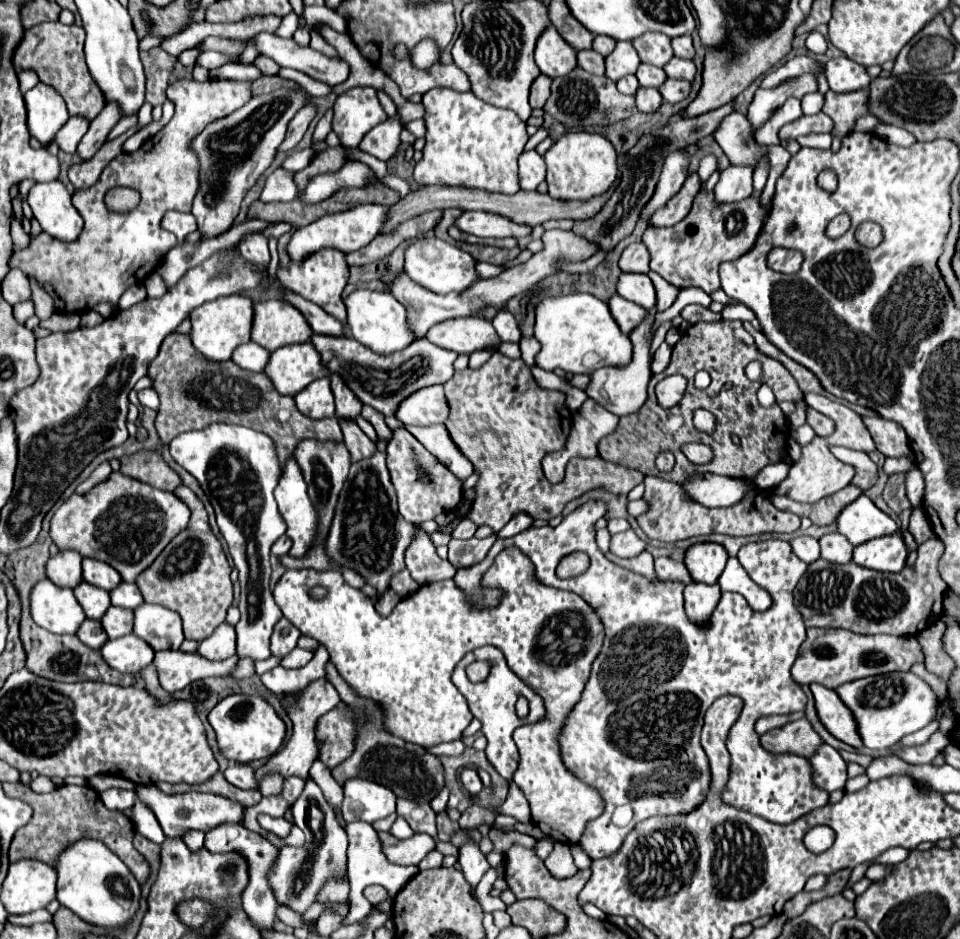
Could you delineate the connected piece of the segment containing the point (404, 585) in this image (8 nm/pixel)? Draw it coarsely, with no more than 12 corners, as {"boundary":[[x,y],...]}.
{"boundary":[[408,570],[392,578],[390,588],[406,598],[420,586],[410,578]]}

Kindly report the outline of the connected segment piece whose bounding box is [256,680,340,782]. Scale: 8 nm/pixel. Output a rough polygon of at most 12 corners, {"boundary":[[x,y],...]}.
{"boundary":[[328,680],[310,682],[292,702],[290,740],[256,770],[284,778],[318,758],[314,724],[338,702]]}

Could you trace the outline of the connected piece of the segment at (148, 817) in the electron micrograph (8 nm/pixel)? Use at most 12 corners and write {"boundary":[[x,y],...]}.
{"boundary":[[138,800],[132,808],[136,832],[162,844],[166,840],[156,816]]}

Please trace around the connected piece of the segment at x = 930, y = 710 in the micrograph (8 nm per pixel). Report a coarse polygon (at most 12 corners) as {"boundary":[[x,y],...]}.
{"boundary":[[912,672],[836,688],[866,748],[924,728],[936,694]]}

